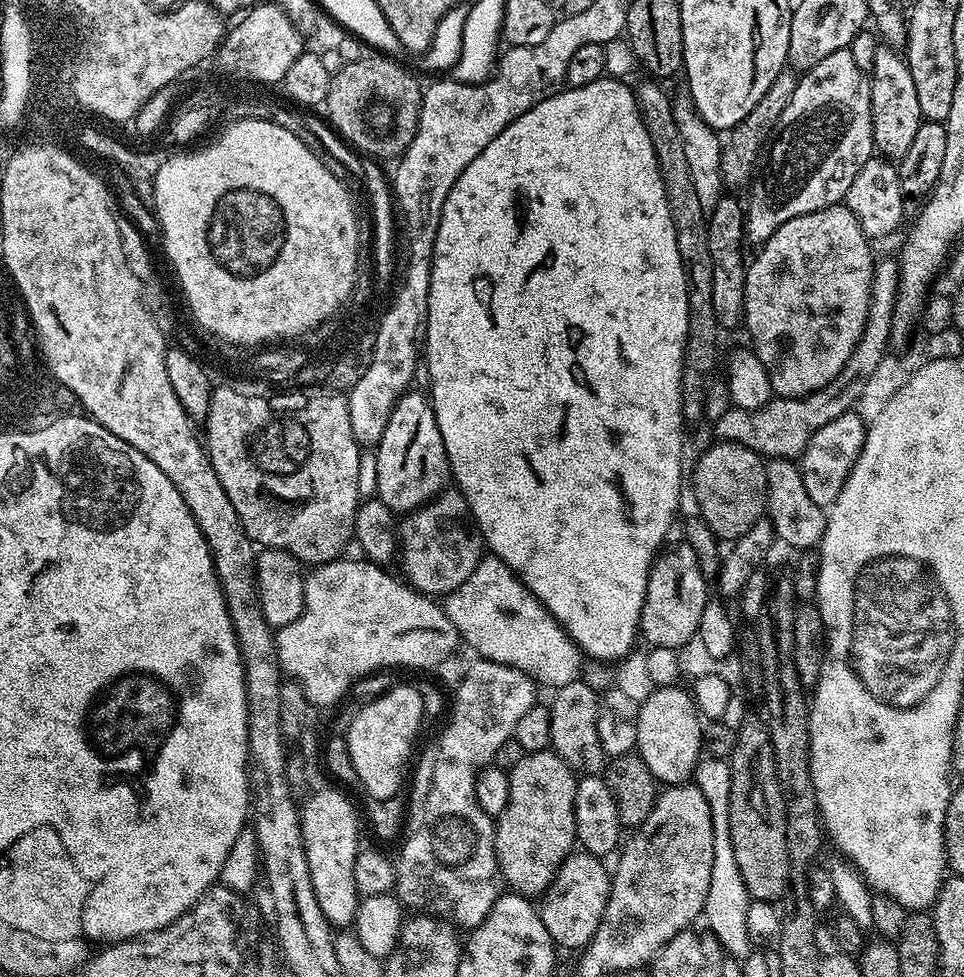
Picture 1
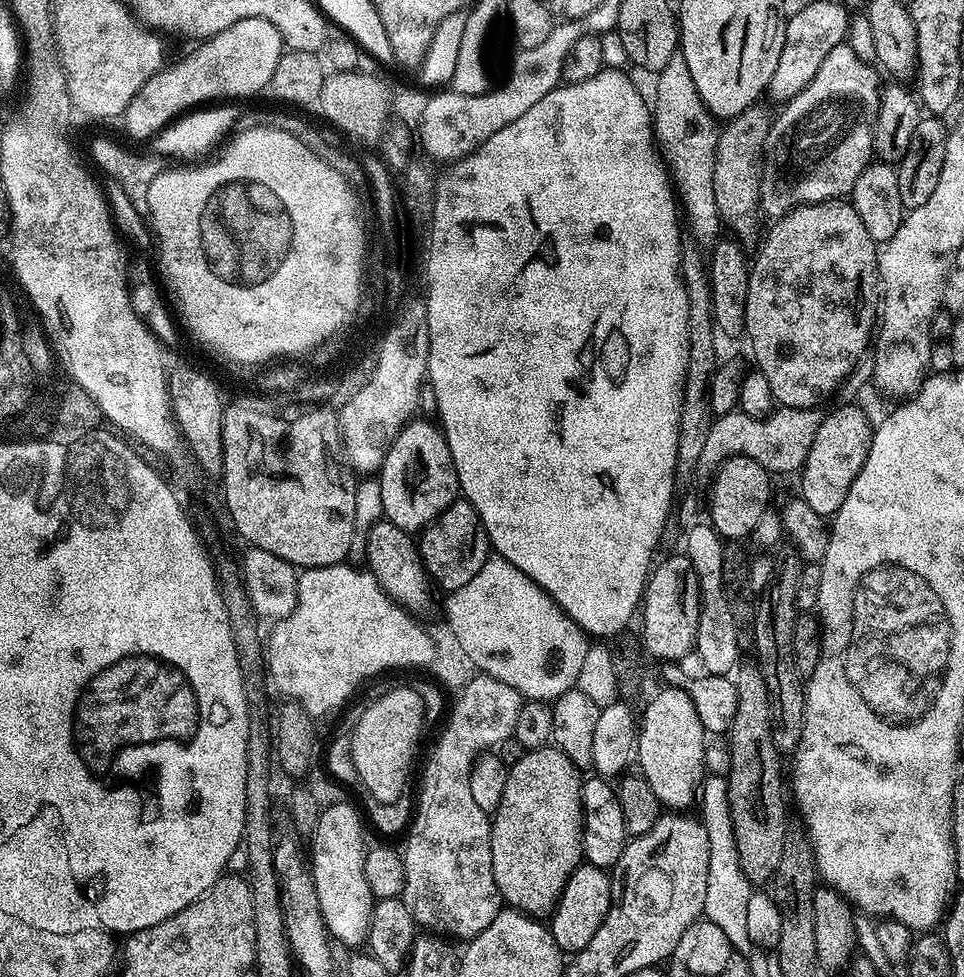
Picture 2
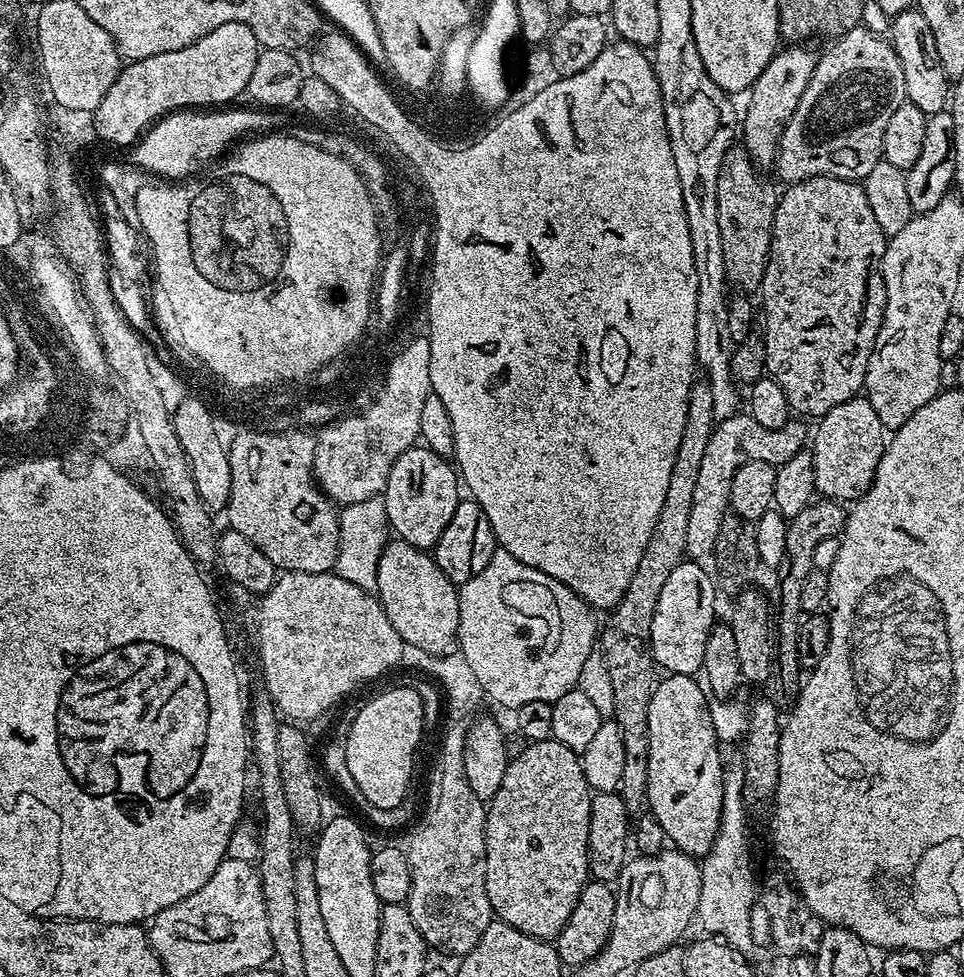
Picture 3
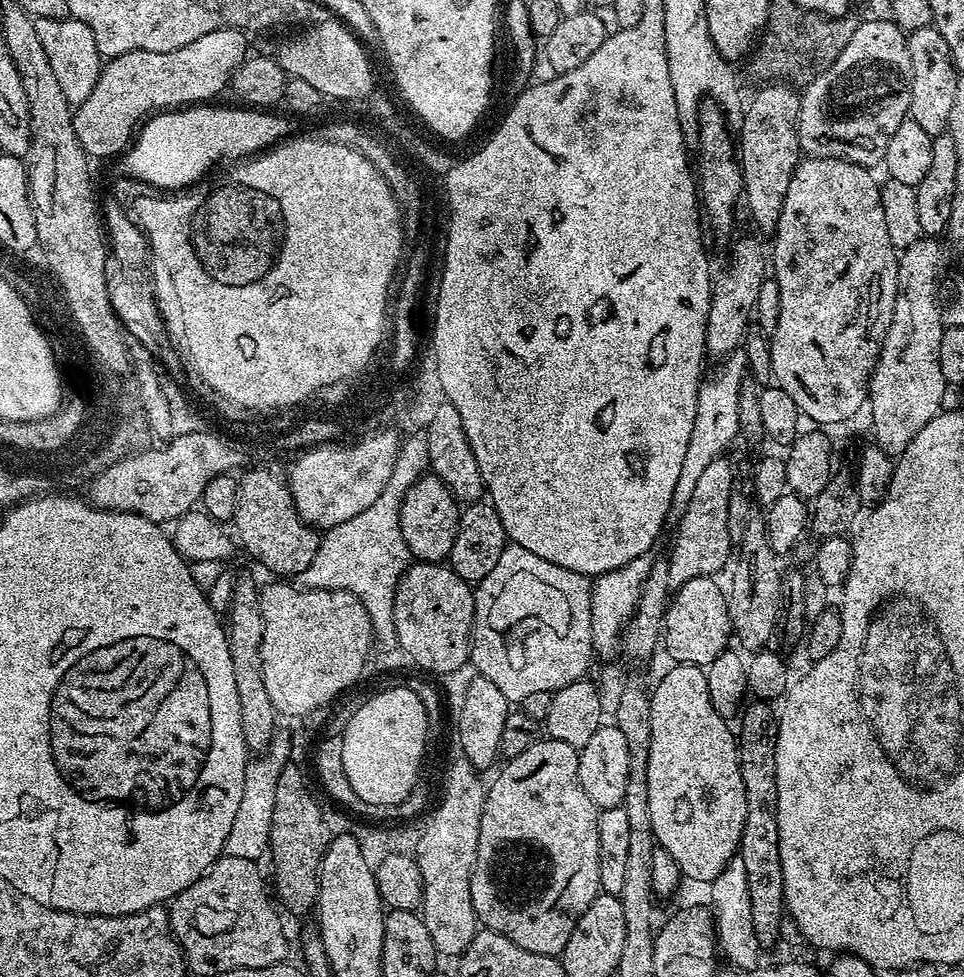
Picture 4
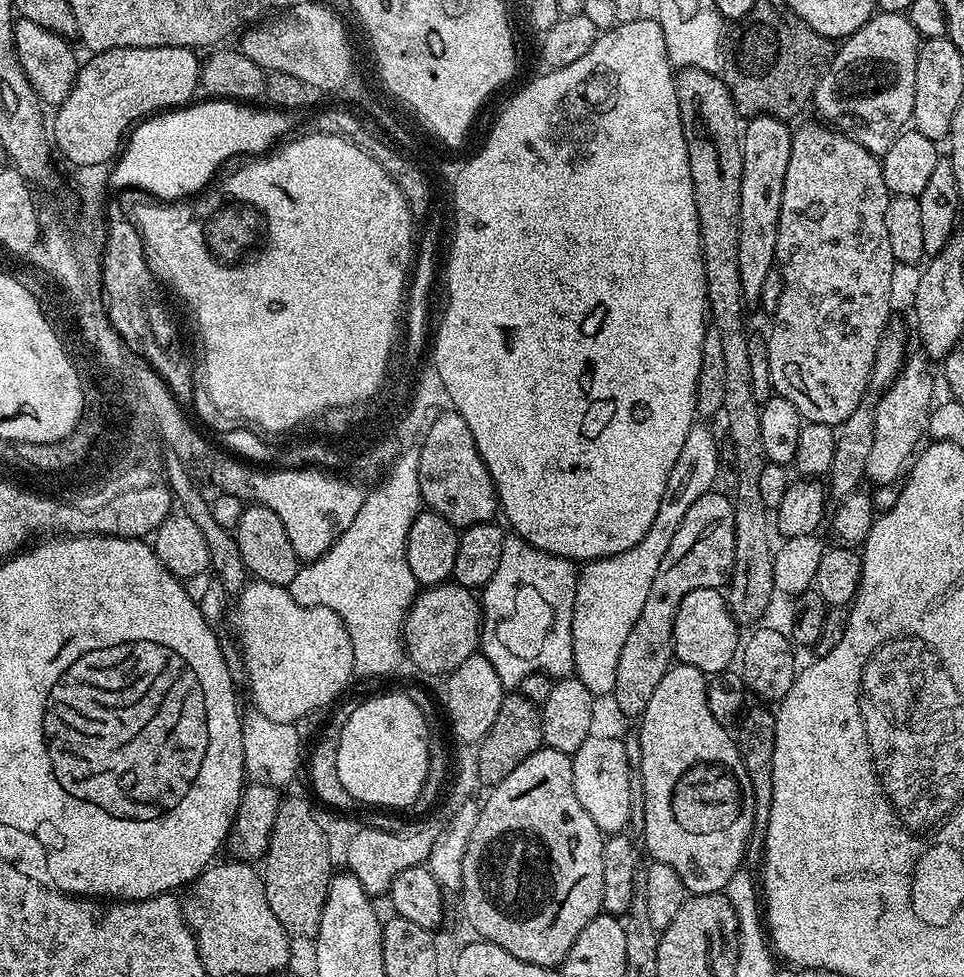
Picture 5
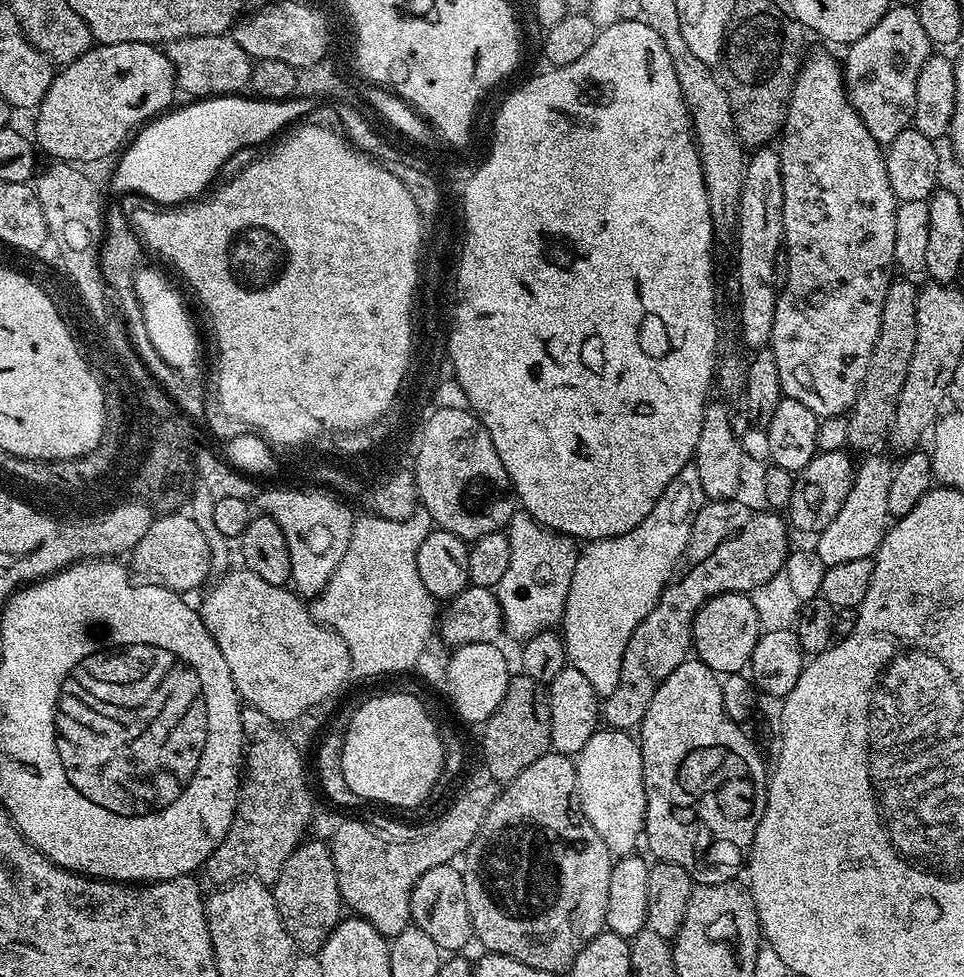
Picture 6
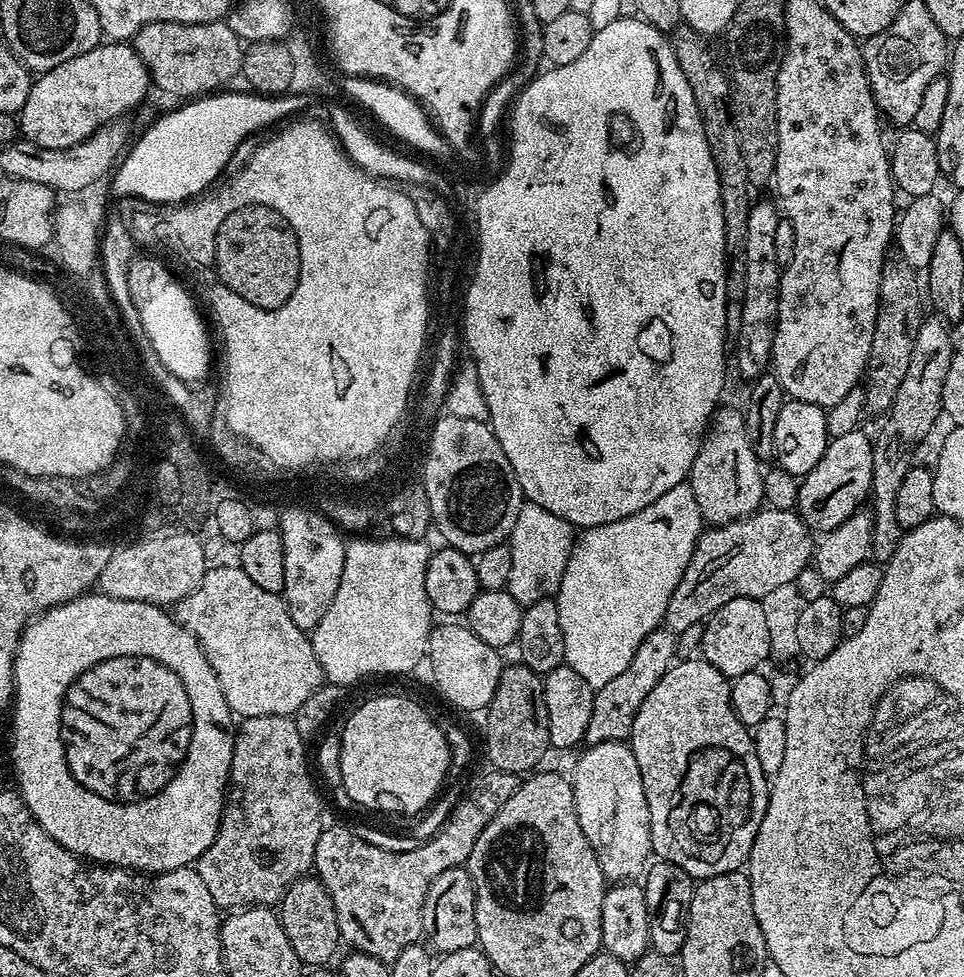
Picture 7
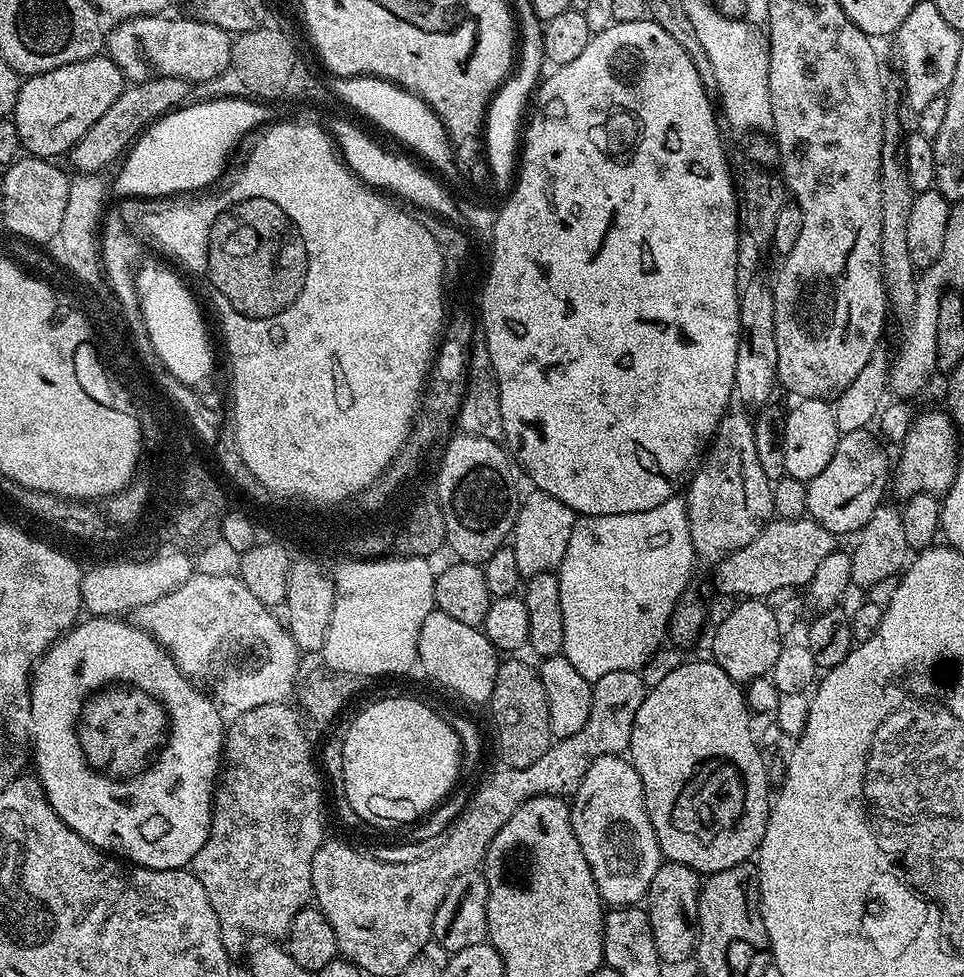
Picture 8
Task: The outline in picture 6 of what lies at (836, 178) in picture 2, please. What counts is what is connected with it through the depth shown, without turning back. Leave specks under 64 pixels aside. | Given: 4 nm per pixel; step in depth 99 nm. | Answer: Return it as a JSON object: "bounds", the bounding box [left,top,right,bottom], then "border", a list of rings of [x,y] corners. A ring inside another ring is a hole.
{"bounds":[842,6,934,146],"border":[[[893,6],[874,30],[847,45],[846,52],[848,57],[843,57],[842,67],[850,102],[854,110],[858,110],[862,122],[866,122],[866,130],[874,134],[881,146],[887,146],[911,125],[918,74],[922,71],[922,62],[933,55],[934,45],[926,38],[926,30],[922,30],[915,7]]]}

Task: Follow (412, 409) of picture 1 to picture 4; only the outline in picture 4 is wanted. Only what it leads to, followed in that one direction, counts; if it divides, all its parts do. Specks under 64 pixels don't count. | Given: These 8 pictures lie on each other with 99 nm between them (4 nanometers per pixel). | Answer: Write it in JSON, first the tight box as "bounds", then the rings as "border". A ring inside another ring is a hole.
{"bounds":[400,474,462,564],"border":[[[425,474],[406,490],[406,498],[400,507],[402,538],[406,540],[409,553],[425,564],[447,561],[458,534],[462,508],[451,490],[433,474]]]}

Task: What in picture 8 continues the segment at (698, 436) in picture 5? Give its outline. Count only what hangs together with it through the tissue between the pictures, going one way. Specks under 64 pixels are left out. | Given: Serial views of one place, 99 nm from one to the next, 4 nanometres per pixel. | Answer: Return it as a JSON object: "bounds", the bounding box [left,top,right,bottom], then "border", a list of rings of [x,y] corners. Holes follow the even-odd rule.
{"bounds":[558,495,698,682],"border":[[[683,495],[671,496],[662,506],[654,506],[654,510],[642,510],[630,514],[610,514],[609,516],[577,515],[574,530],[570,530],[570,542],[566,542],[566,554],[562,558],[558,575],[560,577],[560,597],[562,598],[562,626],[564,627],[564,650],[562,655],[568,659],[570,666],[582,674],[590,682],[602,678],[602,674],[615,672],[634,672],[644,664],[665,643],[672,623],[672,611],[680,603],[688,588],[688,579],[692,576],[692,563],[698,557],[690,538],[690,518],[688,517],[688,501]]]}

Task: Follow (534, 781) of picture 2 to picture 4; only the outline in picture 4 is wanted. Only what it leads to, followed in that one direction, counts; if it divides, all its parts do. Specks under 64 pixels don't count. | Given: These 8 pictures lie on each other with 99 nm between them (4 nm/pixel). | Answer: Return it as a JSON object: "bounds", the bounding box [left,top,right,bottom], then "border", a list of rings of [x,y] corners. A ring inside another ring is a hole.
{"bounds":[470,738,600,957],"border":[[[537,738],[536,741],[527,748],[522,750],[522,754],[511,757],[507,761],[508,764],[496,776],[493,784],[489,783],[486,788],[484,798],[484,809],[482,810],[482,826],[478,830],[478,854],[474,862],[474,870],[470,882],[470,898],[474,901],[474,912],[476,919],[483,927],[489,928],[491,932],[502,934],[506,938],[510,938],[510,942],[514,942],[514,946],[522,946],[522,950],[530,950],[530,954],[546,954],[547,956],[559,957],[563,952],[566,942],[570,942],[570,934],[574,934],[574,926],[578,926],[578,918],[582,918],[582,914],[586,914],[586,910],[594,902],[594,898],[600,895],[600,879],[598,878],[598,822],[596,821],[598,809],[596,804],[590,798],[590,794],[586,794],[586,790],[582,790],[582,782],[578,778],[578,762],[580,761],[580,753],[574,746],[566,746],[566,742],[558,742],[551,738]]]}

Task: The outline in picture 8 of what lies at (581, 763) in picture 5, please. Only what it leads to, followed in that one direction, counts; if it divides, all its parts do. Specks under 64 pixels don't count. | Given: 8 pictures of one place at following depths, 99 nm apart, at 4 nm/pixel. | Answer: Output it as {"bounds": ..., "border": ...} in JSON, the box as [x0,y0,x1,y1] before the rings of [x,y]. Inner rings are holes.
{"bounds":[571,756,662,908],"border":[[[600,756],[586,770],[578,790],[571,797],[572,829],[582,854],[594,874],[598,894],[605,905],[626,908],[647,897],[650,882],[662,863],[658,838],[648,817],[642,778],[631,759]]]}

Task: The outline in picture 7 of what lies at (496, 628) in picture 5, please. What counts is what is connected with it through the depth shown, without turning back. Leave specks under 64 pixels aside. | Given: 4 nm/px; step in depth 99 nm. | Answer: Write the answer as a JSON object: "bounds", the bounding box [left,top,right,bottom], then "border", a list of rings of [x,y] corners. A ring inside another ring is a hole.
{"bounds":[506,502,574,606],"border":[[[525,502],[518,512],[517,522],[506,543],[512,555],[510,582],[506,591],[521,606],[555,597],[556,591],[560,589],[562,574],[566,570],[566,562],[570,562],[574,543],[572,524],[558,518],[558,514],[550,514],[546,506]]]}

